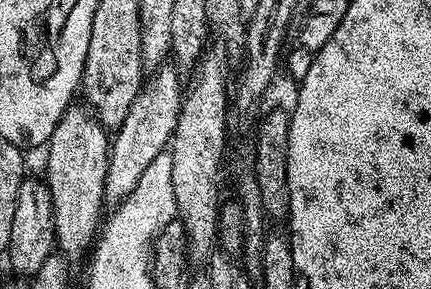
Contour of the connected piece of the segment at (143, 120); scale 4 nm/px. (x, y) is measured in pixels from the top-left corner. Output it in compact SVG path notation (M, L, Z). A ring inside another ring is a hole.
M172 67L159 68L132 103L123 126L116 129L110 145L107 178L104 180L105 201L108 205L115 206L128 197L138 185L143 171L172 141L183 99L183 84L181 88L177 75L178 71Z

